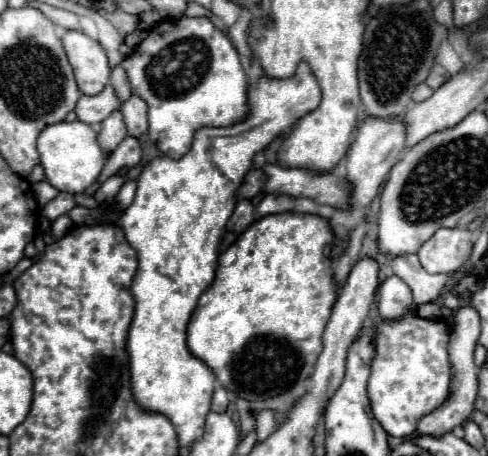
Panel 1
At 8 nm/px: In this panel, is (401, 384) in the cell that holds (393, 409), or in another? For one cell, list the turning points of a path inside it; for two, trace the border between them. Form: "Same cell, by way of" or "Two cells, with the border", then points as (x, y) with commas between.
Same cell, by way of (394, 397)

